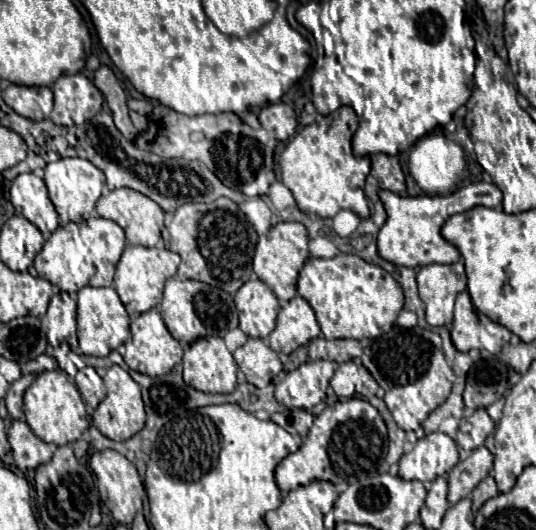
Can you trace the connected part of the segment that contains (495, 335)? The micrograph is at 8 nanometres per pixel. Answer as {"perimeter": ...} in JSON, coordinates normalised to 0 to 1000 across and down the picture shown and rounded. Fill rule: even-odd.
{"perimeter":[[[873,551],[854,555],[851,562],[851,585],[847,585],[847,611],[843,611],[843,645],[858,664],[873,664],[881,657],[888,660],[910,660],[918,668],[933,668],[937,653],[951,642],[955,626],[948,619],[940,619],[937,611],[922,611],[910,596],[903,596],[899,589],[892,589],[877,566]]]}

